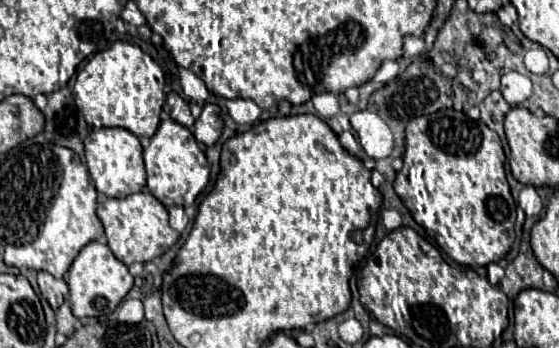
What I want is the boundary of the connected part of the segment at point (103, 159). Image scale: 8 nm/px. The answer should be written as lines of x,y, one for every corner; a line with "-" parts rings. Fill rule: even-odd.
99,128
99,130
93,130
85,138
85,160
87,160
89,174
95,182
95,188
99,192
103,192
107,198
125,198
125,196
131,196
135,192
141,192
145,188
145,166
143,166
141,152
143,152
143,148
139,144
139,138
133,136
125,128

